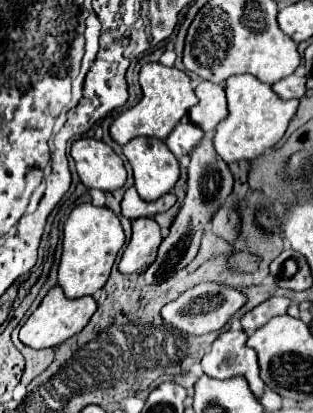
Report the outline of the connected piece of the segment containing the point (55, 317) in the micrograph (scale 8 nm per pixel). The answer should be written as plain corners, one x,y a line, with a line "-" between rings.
53,286
47,296
41,300
41,304
37,306
37,310
33,310
33,314
29,316
29,320
21,326
19,338
25,346
29,348
51,348
51,346
59,346
61,342
65,342
67,338
75,336
79,330
83,330
83,326
89,322
89,318
93,316
93,312
97,310
97,304
93,300
93,296
81,296
81,298
67,298
63,294
61,286

